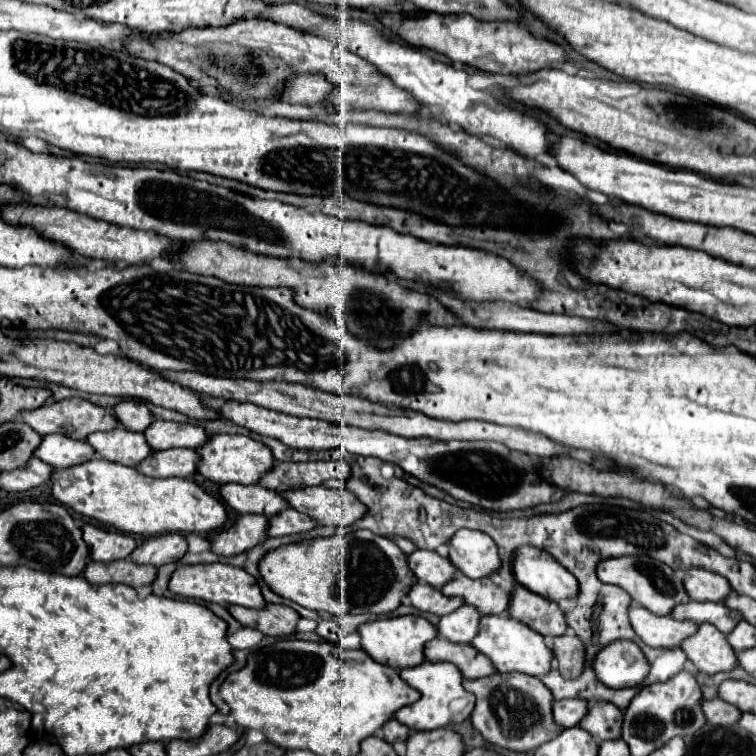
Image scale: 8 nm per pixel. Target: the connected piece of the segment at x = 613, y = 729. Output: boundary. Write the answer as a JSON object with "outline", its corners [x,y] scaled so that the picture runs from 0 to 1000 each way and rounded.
{"outline":[[[788,927],[778,935],[778,943],[767,954],[767,962],[778,967],[788,980],[817,978],[823,959],[823,940],[802,927]]]}

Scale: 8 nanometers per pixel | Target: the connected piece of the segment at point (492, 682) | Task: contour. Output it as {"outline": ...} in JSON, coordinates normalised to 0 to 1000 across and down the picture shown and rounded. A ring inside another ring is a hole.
{"outline":[[[653,890],[638,898],[614,898],[614,911],[627,917],[630,933],[622,946],[624,959],[638,970],[638,975],[656,988],[675,993],[704,993],[709,985],[728,980],[743,970],[730,954],[730,917],[712,898],[693,890]],[[653,909],[656,909],[656,951],[653,951]],[[675,948],[675,964],[672,964]]]}

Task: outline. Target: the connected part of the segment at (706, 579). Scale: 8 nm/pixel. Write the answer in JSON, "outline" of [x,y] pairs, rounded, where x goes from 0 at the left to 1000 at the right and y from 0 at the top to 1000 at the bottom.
{"outline":[[[913,750],[905,758],[905,779],[918,795],[955,795],[966,779],[963,769],[944,755],[934,755],[926,750]]]}

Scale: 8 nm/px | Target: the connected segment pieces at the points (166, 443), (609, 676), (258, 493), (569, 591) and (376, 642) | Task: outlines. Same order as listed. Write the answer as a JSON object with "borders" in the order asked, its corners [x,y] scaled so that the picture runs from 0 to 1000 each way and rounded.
{"borders":[[[[204,554],[190,570],[190,578],[204,597],[225,594],[225,591],[259,594],[275,581],[272,570],[262,562],[230,560],[230,557],[217,557],[217,554]]],[[[810,848],[788,864],[783,888],[802,909],[841,909],[860,882],[839,848]]],[[[299,639],[291,642],[291,657],[315,679],[341,679],[354,684],[378,673],[378,663],[368,657],[365,649],[354,649],[344,642]]],[[[690,721],[677,734],[680,766],[698,782],[730,795],[762,787],[762,766],[730,734],[704,721]]],[[[532,813],[532,816],[513,816],[513,819],[497,819],[497,821],[479,824],[474,829],[474,840],[479,845],[476,848],[479,858],[495,874],[516,880],[521,885],[534,885],[534,882],[545,882],[561,874],[561,864],[558,864],[561,851],[577,843],[577,829],[556,813]]]]}

